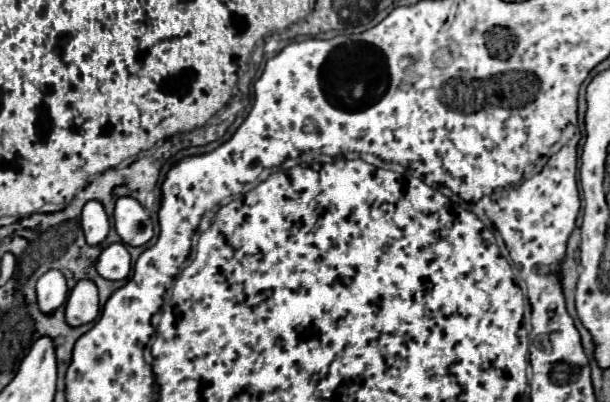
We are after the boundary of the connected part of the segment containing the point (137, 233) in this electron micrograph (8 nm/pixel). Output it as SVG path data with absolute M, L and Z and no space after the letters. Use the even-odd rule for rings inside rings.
M121 197L115 205L115 229L123 243L145 245L153 237L153 223L145 207L133 197Z

